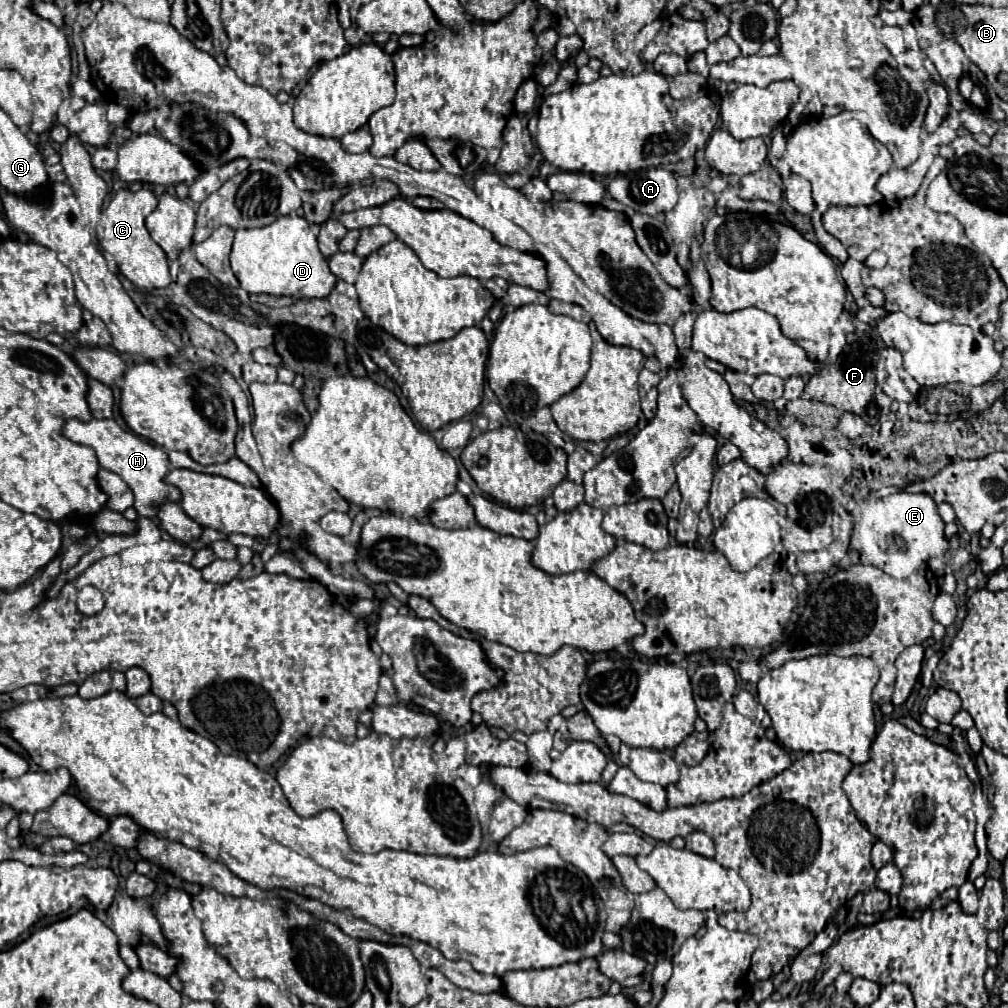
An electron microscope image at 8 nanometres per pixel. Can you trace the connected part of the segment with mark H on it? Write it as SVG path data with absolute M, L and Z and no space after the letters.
M97 417L67 419L63 423L63 431L61 433L69 441L75 441L75 443L91 447L93 453L95 453L97 463L123 481L123 485L133 493L133 507L131 509L139 517L153 519L159 505L163 505L165 501L173 501L173 503L177 501L177 497L179 497L177 489L161 481L161 475L169 467L167 453L161 447L141 439L139 435L135 435L131 431L119 429L119 425L113 419L97 419Z

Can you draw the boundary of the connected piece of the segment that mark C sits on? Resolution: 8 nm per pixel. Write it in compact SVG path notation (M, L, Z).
M119 189L117 193L111 195L109 203L101 211L101 219L95 227L95 237L103 245L103 251L113 257L117 263L119 271L139 289L157 289L157 287L167 287L169 285L169 269L167 269L167 259L163 251L151 241L147 229L145 229L145 215L151 213L157 207L157 197L141 189L137 193L129 189Z

